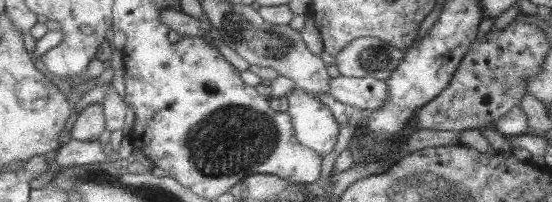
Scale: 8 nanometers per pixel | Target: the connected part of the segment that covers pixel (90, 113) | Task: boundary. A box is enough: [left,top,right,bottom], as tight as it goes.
[72,103,108,142]

